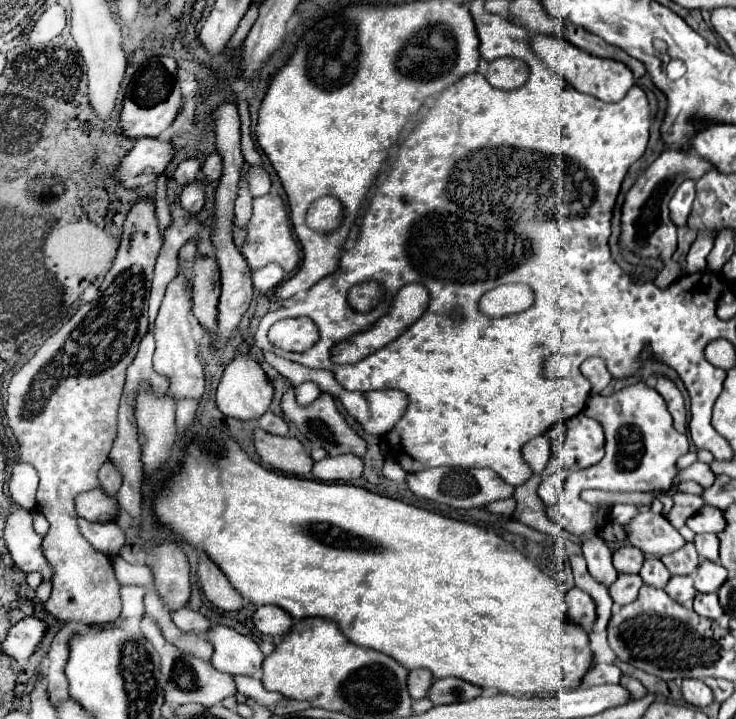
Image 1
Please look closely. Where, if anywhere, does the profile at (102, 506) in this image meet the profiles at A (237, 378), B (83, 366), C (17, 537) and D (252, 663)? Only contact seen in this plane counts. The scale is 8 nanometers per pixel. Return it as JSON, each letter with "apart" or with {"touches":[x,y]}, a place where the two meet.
{"A":"apart","B":{"touches":[76,498]},"C":"apart","D":"apart"}

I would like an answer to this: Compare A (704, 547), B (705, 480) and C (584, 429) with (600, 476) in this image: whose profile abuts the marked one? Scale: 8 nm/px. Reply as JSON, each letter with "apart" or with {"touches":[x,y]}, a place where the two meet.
{"A":"apart","B":{"touches":[675,478]},"C":{"touches":[604,444]}}

